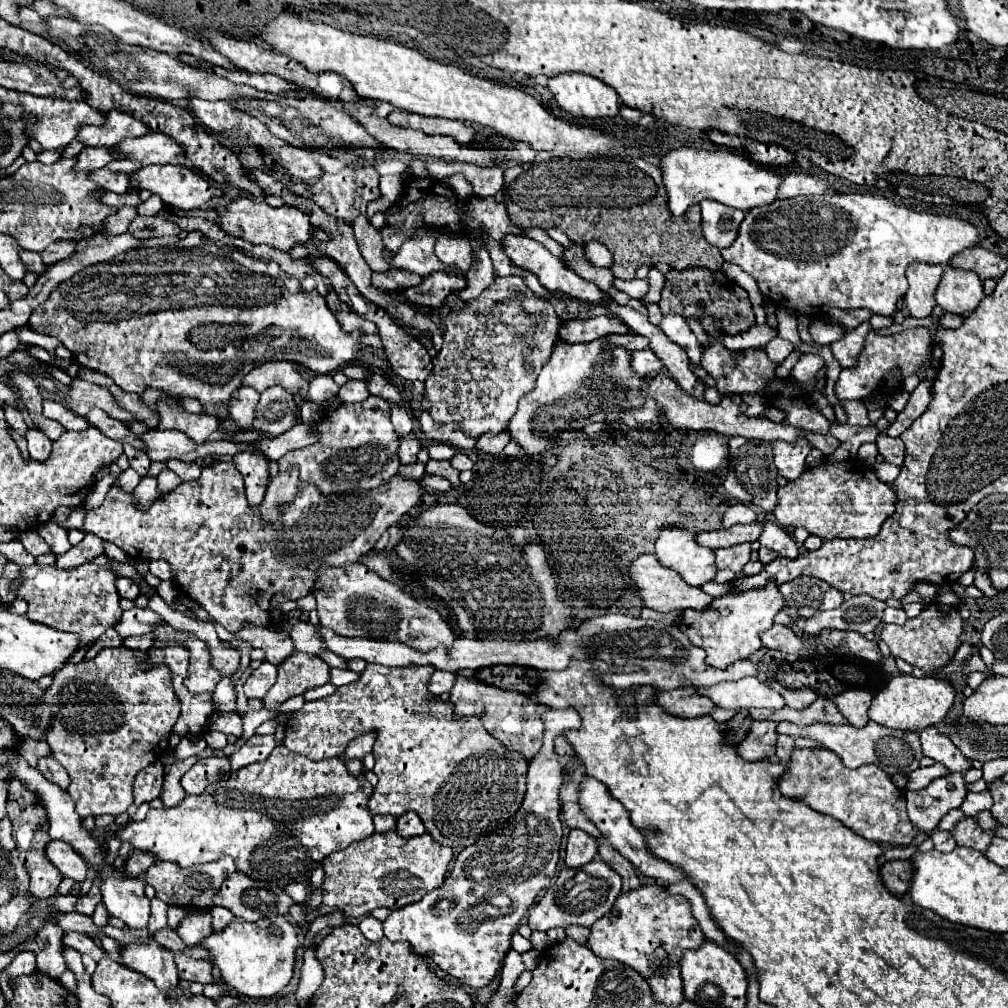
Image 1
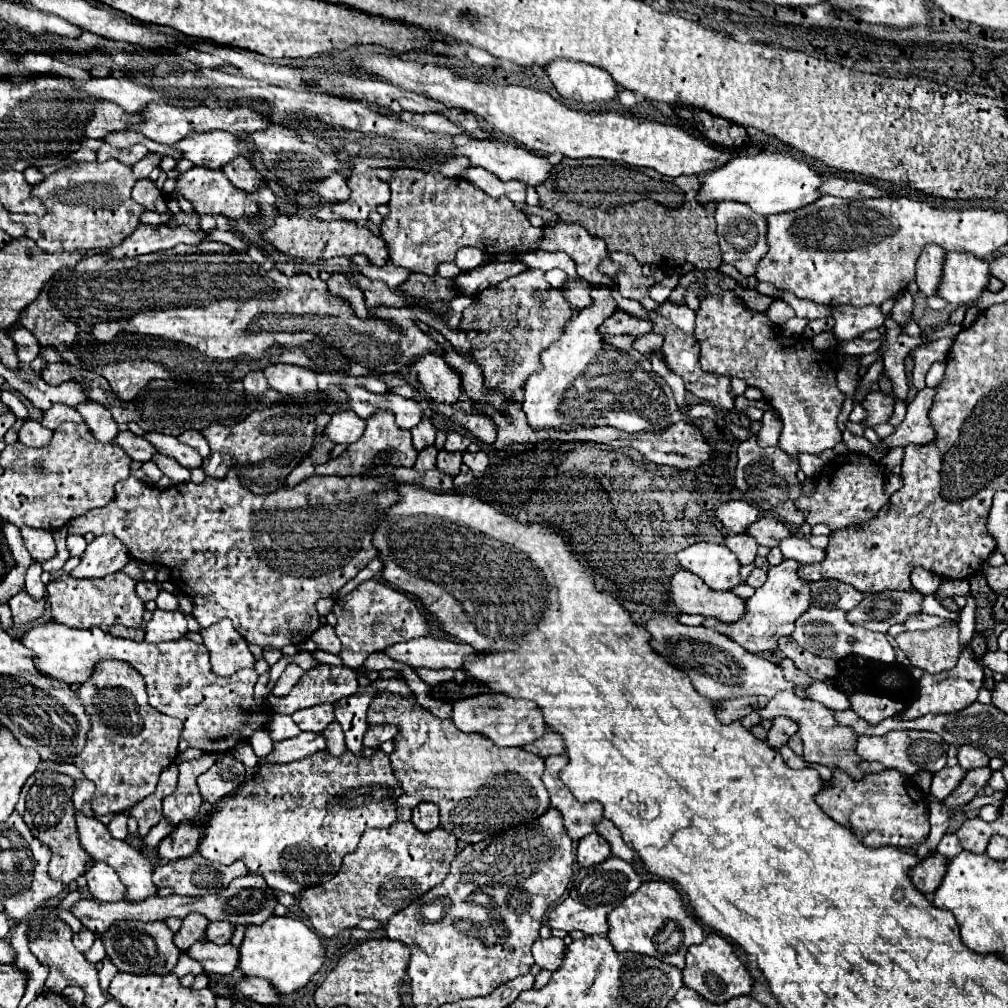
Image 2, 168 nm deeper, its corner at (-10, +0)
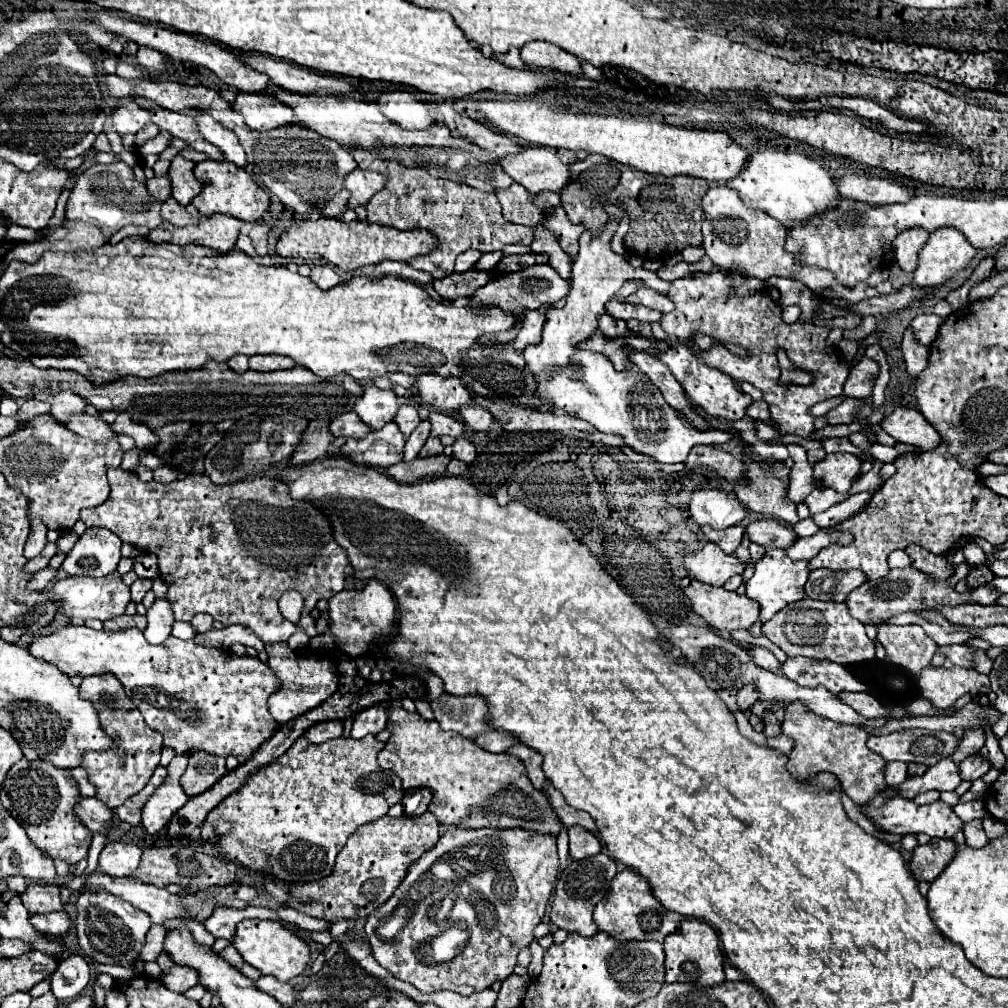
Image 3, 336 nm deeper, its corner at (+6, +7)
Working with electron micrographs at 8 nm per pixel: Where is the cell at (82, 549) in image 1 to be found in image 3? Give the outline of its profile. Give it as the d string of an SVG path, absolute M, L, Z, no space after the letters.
M92 527L86 529L72 551L66 555L62 569L68 575L88 575L88 577L104 577L116 571L120 561L122 541L108 529Z

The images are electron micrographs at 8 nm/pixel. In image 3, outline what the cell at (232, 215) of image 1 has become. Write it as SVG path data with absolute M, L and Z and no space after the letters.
M320 217L316 221L302 219L298 223L292 223L278 239L276 253L282 257L292 259L324 259L332 265L338 265L342 269L360 269L364 265L374 265L384 259L392 261L408 261L416 255L424 255L436 247L436 237L428 231L398 231L392 227L366 223L366 221L352 221L344 223L336 217Z

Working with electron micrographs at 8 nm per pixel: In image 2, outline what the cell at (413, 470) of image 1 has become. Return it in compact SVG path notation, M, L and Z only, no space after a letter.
M428 446L424 450L418 452L418 460L416 460L416 470L420 472L426 472L426 470L432 470L436 466L436 454L438 454L438 448L436 446Z

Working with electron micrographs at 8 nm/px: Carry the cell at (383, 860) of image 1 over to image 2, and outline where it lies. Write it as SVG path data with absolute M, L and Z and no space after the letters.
M394 822L388 828L368 828L362 834L358 848L352 854L344 856L344 864L340 872L330 882L300 892L298 898L300 910L310 918L316 934L322 938L332 938L344 928L354 928L362 918L374 918L384 924L392 914L416 902L430 888L434 888L446 878L446 874L450 872L450 862L456 856L456 850L458 850L456 836L452 836L442 826L438 826L432 832L420 832L414 828L412 822Z

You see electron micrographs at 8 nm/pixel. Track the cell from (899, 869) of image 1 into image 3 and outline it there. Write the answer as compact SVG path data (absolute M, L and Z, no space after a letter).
M932 839L928 845L918 845L910 859L910 871L916 881L934 881L948 861L954 857L956 845L952 839Z

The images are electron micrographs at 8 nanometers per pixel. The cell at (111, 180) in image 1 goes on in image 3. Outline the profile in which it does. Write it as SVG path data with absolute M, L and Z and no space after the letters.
M162 131L162 133L158 133L154 139L146 141L144 145L140 145L140 147L138 147L138 153L140 153L142 157L148 157L148 155L158 155L158 153L162 153L162 151L166 149L166 145L168 145L170 137L172 137L170 133Z

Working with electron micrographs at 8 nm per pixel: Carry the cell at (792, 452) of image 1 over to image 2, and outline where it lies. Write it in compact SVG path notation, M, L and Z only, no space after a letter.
M720 292L716 296L698 296L700 308L696 312L694 338L700 344L700 364L704 372L738 376L762 390L764 398L774 406L784 428L778 446L790 456L802 452L822 454L834 448L842 434L836 426L844 394L836 386L838 360L832 354L816 350L804 336L786 338L780 334L766 312L748 312L734 292Z

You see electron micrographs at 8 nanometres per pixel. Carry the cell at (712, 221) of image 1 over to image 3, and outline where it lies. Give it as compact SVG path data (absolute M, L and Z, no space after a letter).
M714 185L710 191L702 197L702 209L706 215L704 221L704 243L702 247L706 249L706 255L722 269L732 271L732 273L744 273L746 277L756 277L760 281L768 281L770 277L794 277L798 281L804 281L816 295L822 295L826 289L834 291L834 297L844 297L852 303L862 301L864 297L874 297L874 295L886 295L894 293L894 287L886 281L878 287L870 285L856 285L854 289L848 289L834 281L832 273L816 267L798 267L794 263L794 257L784 251L784 241L786 241L786 227L780 225L780 221L768 217L764 211L750 209L742 205L738 193L734 189L728 189L724 185Z

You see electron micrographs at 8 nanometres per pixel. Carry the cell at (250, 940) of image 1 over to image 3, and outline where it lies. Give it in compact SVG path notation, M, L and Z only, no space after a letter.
M246 919L240 921L232 937L232 945L236 947L236 951L242 955L242 959L248 965L256 967L262 975L276 977L278 981L290 981L292 977L300 975L310 961L308 943L298 933L294 933L292 929L288 929L276 920Z

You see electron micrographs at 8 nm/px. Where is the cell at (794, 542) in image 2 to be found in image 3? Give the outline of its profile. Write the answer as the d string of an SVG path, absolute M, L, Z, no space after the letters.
M820 529L812 537L798 537L790 547L786 547L786 555L790 559L812 559L820 549L828 547L830 543L850 543L852 535L850 533L838 533L838 531L826 531Z

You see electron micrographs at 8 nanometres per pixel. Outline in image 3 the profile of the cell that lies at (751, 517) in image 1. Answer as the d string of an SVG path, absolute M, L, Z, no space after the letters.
M718 489L694 491L688 509L698 525L710 525L714 529L740 525L746 517L746 507L734 495Z

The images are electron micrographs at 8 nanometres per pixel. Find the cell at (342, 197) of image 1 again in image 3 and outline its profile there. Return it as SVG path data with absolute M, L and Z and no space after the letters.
M354 169L346 175L344 187L350 191L348 207L354 209L356 205L366 205L372 199L372 195L384 187L384 177L380 177L380 173L374 171Z

